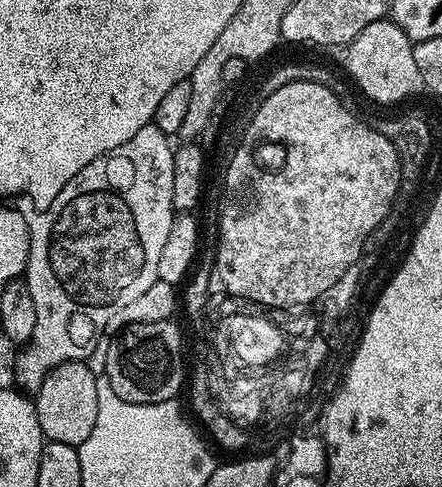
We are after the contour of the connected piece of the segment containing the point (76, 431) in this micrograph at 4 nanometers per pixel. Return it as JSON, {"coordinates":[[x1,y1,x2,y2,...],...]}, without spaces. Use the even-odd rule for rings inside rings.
{"coordinates":[[70,361,58,365,44,378,42,385,34,392,34,402,38,425,42,425,42,433,47,442,79,449,82,441,90,437,90,429,94,429,94,421,98,421,97,378,84,361]]}

